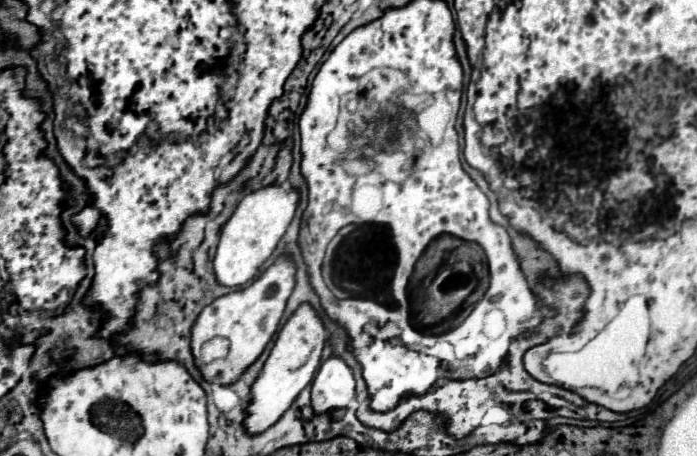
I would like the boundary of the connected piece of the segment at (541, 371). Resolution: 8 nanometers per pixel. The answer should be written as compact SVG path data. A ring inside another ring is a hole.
M541 344L541 346L537 346L537 348L531 348L531 350L525 354L525 358L523 358L527 372L529 372L531 376L535 376L537 380L549 380L545 368L543 368L543 364L541 364L543 360L545 360L545 344Z

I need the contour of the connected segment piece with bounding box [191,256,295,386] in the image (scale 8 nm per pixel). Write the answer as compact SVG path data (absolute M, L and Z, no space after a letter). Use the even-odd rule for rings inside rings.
M281 256L251 286L231 292L227 296L221 296L201 310L201 314L197 316L191 328L191 354L195 358L195 364L201 370L203 380L225 386L241 378L241 374L261 356L267 342L277 332L279 320L283 316L287 298L293 292L293 286L295 286L295 266L287 256ZM213 336L227 336L231 340L231 352L225 360L215 360L205 366L201 364L201 346Z

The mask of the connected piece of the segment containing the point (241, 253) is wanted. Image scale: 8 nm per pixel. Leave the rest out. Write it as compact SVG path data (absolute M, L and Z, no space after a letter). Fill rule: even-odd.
M267 186L255 190L241 200L235 214L221 232L221 242L213 260L213 270L219 284L229 288L239 288L257 276L259 268L273 254L289 222L293 220L297 202L299 194L295 190L285 190L281 186Z

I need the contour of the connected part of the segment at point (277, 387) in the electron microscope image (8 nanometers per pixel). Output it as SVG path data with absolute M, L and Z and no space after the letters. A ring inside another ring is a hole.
M301 304L297 312L287 320L287 324L281 328L277 336L277 344L273 346L269 358L263 364L263 370L259 378L253 382L249 390L249 404L243 410L243 428L247 434L255 436L271 428L295 402L299 392L313 380L319 364L321 364L321 352L327 340L327 332L323 328L321 318L315 314L309 304Z

